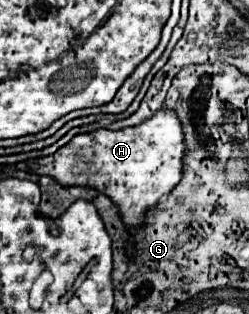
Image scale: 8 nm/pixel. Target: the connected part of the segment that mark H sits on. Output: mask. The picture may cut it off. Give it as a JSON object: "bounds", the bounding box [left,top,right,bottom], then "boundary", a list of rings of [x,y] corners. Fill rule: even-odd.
{"bounds":[33,107,187,231],"boundary":[[[161,107],[151,119],[145,119],[143,123],[139,123],[135,127],[125,127],[121,131],[97,129],[93,133],[75,135],[57,153],[37,159],[33,173],[37,173],[37,175],[51,175],[57,183],[63,183],[65,187],[81,185],[81,187],[97,189],[99,193],[107,195],[119,207],[121,219],[123,219],[127,231],[131,231],[131,227],[135,227],[135,229],[141,227],[143,219],[145,219],[145,211],[155,207],[159,203],[159,199],[163,195],[169,195],[173,191],[173,187],[181,181],[185,153],[187,153],[187,147],[183,143],[183,127],[181,127],[179,117],[175,115],[173,109]]]}

